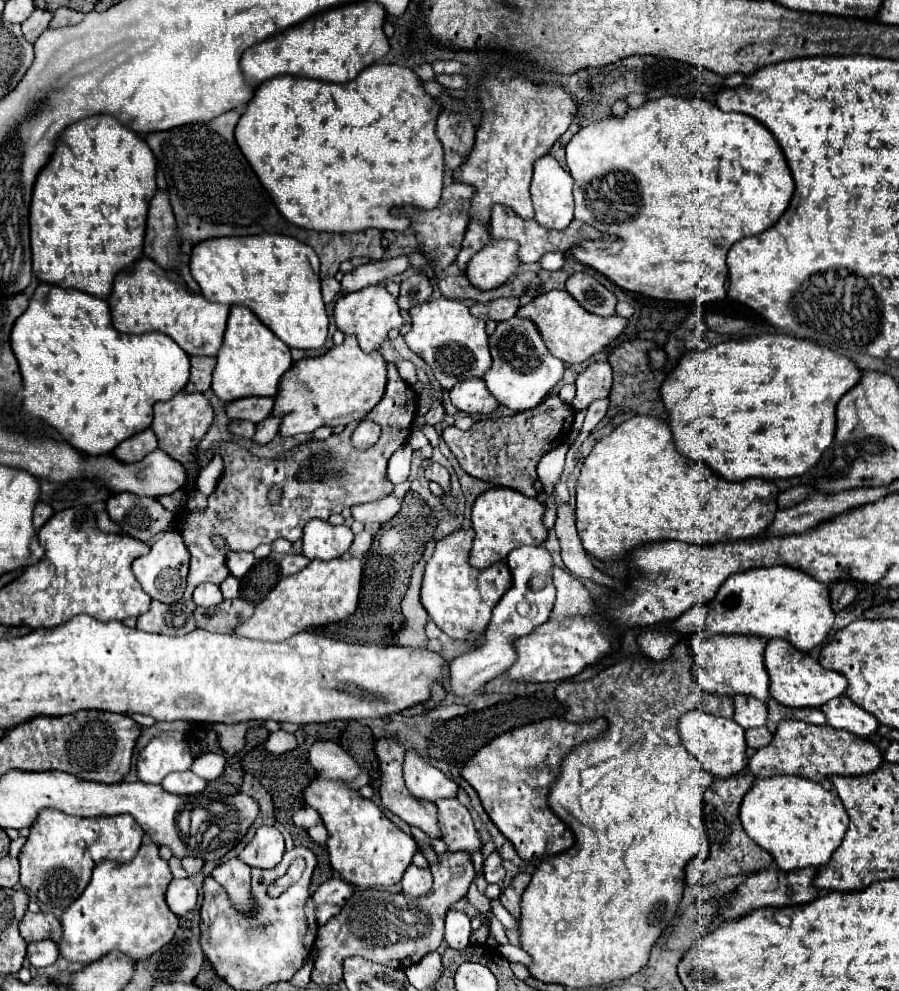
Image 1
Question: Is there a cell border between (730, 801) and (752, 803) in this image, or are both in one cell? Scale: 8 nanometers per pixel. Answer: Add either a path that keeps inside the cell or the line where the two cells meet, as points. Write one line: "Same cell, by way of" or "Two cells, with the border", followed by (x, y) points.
Two cells, with the border (757, 778), (752, 788), (742, 799), (739, 818), (747, 836), (752, 841), (755, 841), (756, 845), (759, 845), (772, 855), (775, 861), (774, 865)

